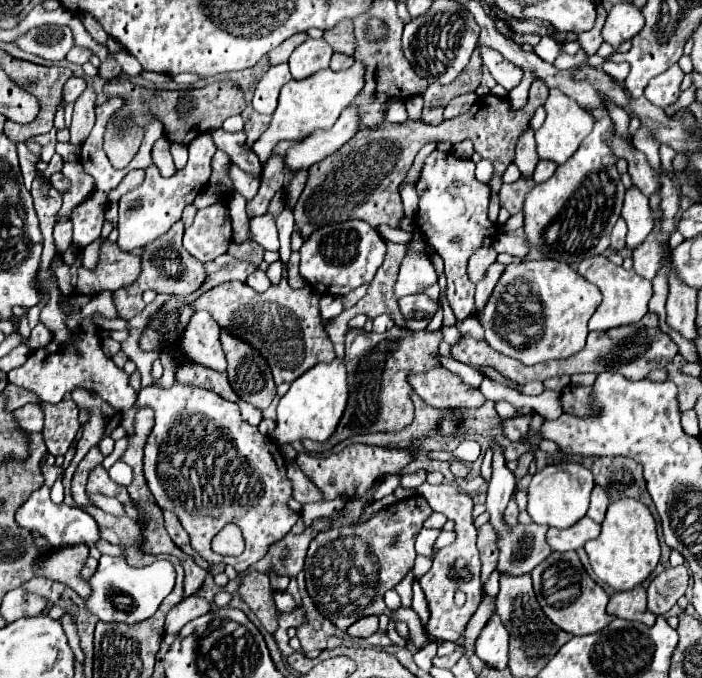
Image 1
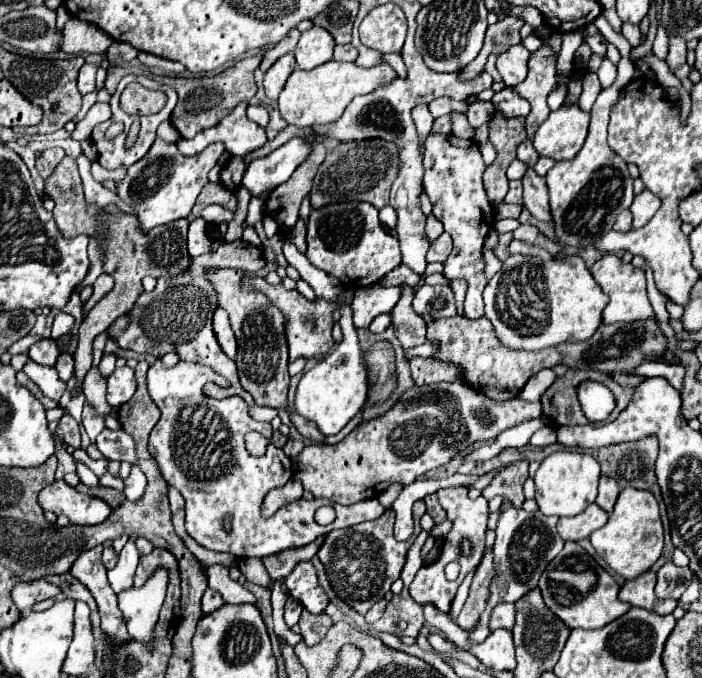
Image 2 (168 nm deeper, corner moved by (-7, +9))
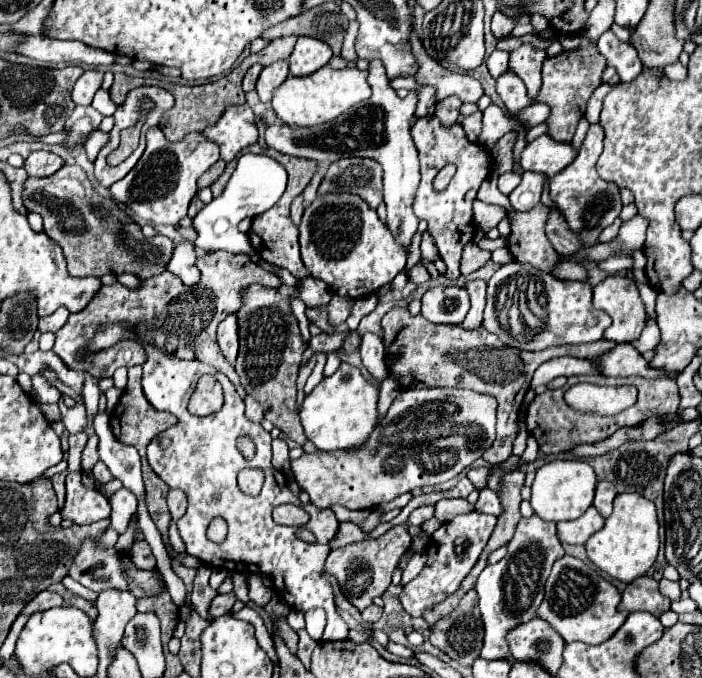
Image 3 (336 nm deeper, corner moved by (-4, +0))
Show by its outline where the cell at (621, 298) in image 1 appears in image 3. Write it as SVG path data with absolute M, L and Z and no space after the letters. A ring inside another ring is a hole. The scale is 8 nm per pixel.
M609 275L593 287L593 305L603 309L613 319L605 329L605 339L617 343L635 341L647 325L645 303L633 279L625 275Z

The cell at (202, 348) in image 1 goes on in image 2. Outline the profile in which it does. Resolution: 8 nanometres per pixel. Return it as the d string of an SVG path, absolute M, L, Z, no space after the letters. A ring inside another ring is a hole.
M218 308L214 314L214 332L216 332L216 338L218 338L224 354L228 358L234 358L236 356L236 338L234 338L234 332L230 328L228 314L222 308Z

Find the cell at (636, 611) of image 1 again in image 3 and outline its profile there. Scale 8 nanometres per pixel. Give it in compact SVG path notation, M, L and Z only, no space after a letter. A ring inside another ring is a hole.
M645 575L627 585L627 589L623 591L619 609L629 613L649 611L655 617L661 617L665 611L669 611L669 605L671 601L659 593L659 583Z

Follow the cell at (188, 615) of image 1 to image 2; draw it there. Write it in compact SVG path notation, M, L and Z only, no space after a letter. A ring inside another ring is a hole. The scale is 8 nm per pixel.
M206 588L204 596L202 596L202 612L204 612L204 614L212 614L214 610L218 610L218 608L222 608L222 606L224 606L222 596L220 596L216 590Z

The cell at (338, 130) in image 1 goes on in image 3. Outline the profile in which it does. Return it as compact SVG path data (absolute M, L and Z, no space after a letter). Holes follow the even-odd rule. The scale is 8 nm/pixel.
M245 153L233 171L233 177L229 179L225 191L221 197L213 199L209 205L205 205L197 217L193 219L193 227L197 229L195 247L205 251L229 251L229 253L245 253L251 255L255 249L245 233L239 233L237 225L245 217L255 217L267 209L271 209L279 197L285 193L287 187L287 171L285 167L267 155L253 155Z

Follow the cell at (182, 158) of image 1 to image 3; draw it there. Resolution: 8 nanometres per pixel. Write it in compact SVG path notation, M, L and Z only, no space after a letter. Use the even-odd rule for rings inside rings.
M245 103L227 109L215 125L203 131L203 137L221 147L223 161L233 161L243 147L257 143L255 115L251 107Z

